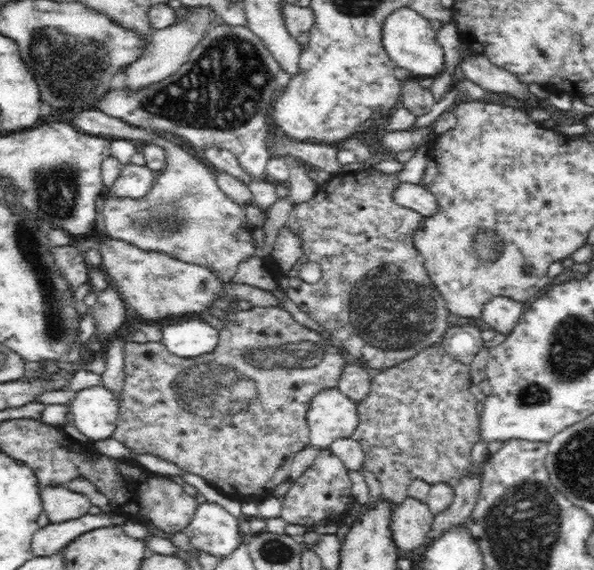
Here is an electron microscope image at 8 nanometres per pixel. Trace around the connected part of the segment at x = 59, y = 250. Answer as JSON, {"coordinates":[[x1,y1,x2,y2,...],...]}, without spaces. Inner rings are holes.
{"coordinates":[[70,246,52,247,51,255,55,257,56,265,72,290,82,283,88,283,90,265,86,263,85,254,78,248]]}

